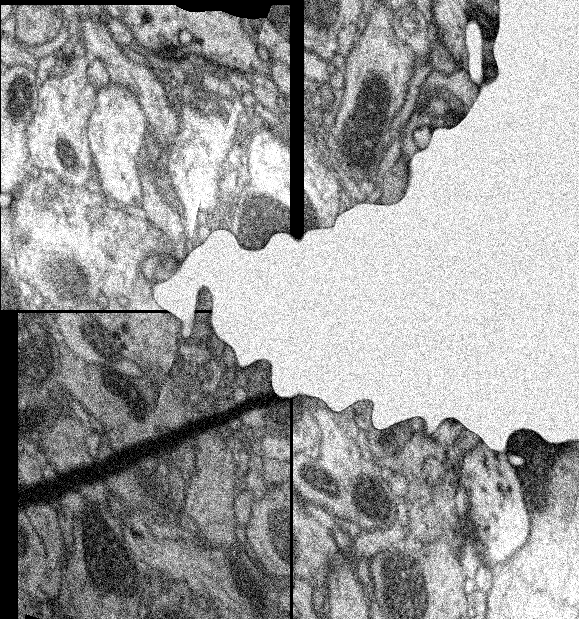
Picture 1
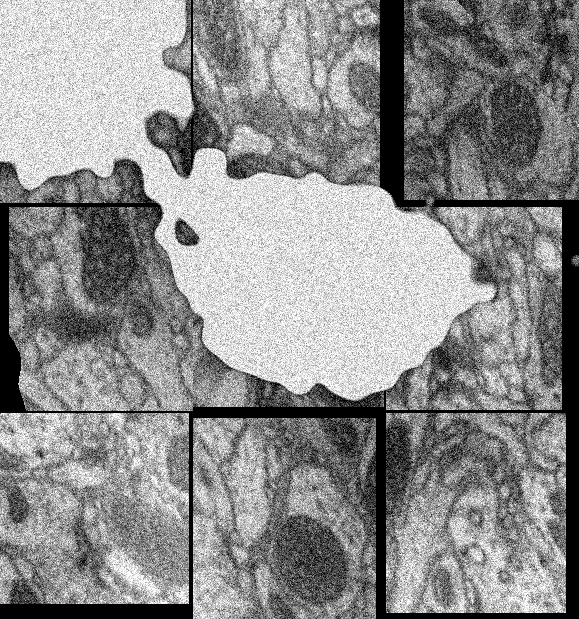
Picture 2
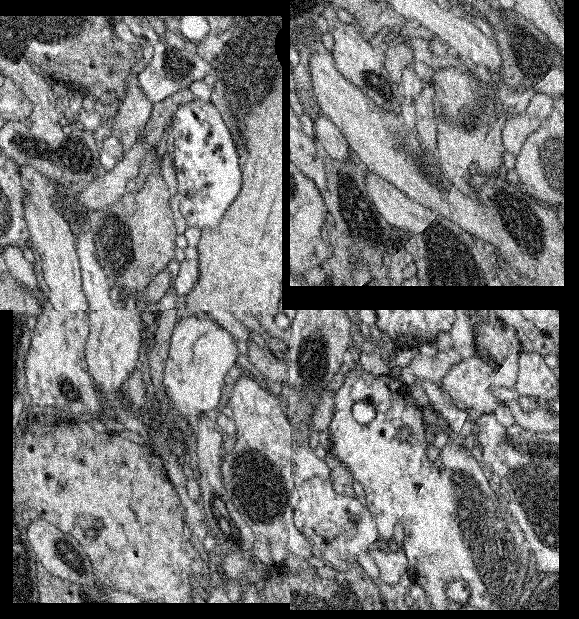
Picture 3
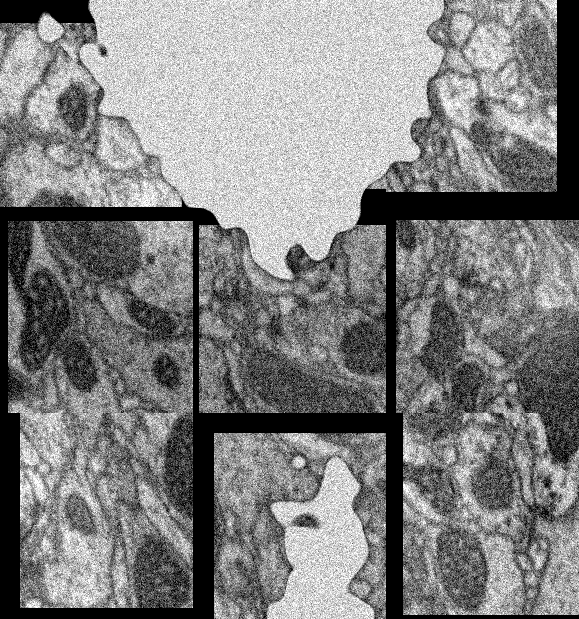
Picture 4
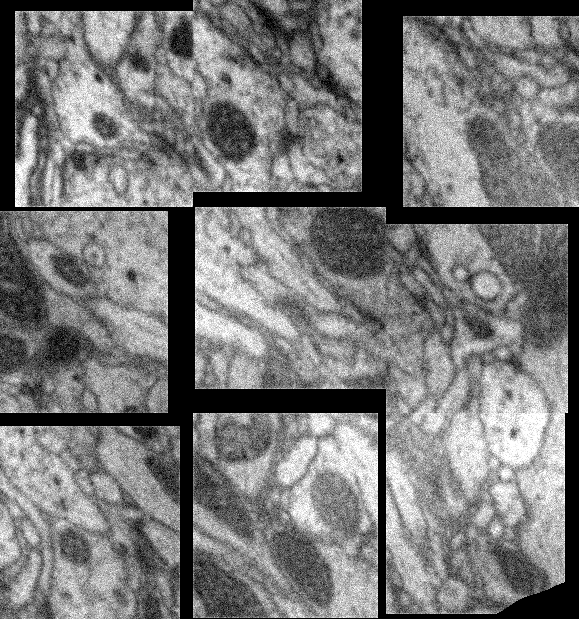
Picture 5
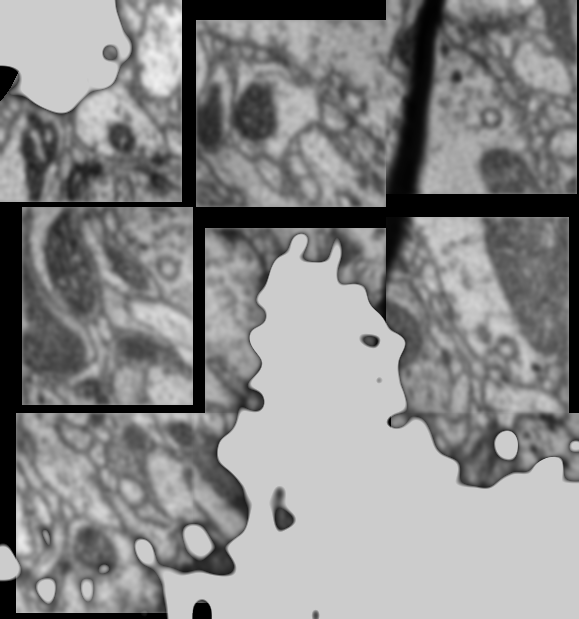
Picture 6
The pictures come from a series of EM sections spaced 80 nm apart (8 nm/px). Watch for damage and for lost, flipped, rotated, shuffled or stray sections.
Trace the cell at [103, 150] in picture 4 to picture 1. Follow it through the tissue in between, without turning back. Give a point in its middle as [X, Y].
[117, 132]

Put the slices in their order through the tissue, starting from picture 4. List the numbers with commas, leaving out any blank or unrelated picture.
4, 2, 1, 3, 5, 6

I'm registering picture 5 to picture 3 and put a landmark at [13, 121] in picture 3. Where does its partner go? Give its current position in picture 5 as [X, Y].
[328, 359]

